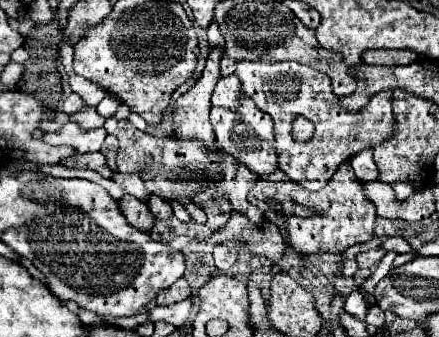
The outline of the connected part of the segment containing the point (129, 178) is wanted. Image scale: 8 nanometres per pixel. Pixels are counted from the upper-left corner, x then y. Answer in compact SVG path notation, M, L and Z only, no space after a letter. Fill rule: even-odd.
M114 172L114 176L112 176L112 180L114 182L118 182L128 194L132 194L132 196L136 196L138 200L142 200L142 202L146 202L148 200L148 196L150 196L150 192L146 192L146 188L144 188L144 182L142 182L142 176L140 174L122 174L122 172Z

